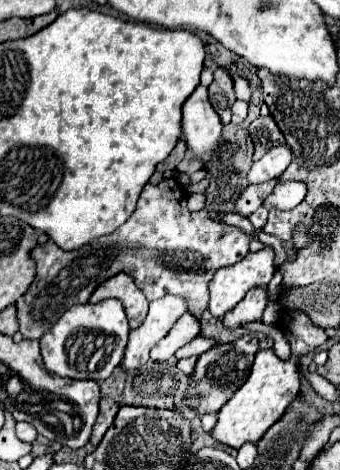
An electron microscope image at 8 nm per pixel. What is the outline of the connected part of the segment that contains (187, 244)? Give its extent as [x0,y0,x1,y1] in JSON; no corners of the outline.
[16,178,250,340]

